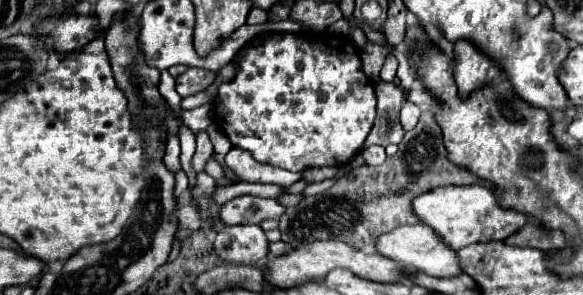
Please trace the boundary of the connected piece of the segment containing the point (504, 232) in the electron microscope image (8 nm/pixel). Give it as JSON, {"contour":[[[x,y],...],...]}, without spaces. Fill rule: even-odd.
{"contour":[[[473,183],[473,185],[465,185],[465,187],[431,189],[427,193],[417,195],[413,199],[411,209],[421,223],[429,225],[439,237],[443,237],[441,241],[445,241],[445,245],[449,245],[455,251],[465,245],[471,245],[471,243],[503,241],[529,221],[529,217],[523,217],[521,213],[517,213],[513,209],[501,207],[497,195],[481,183]]]}

